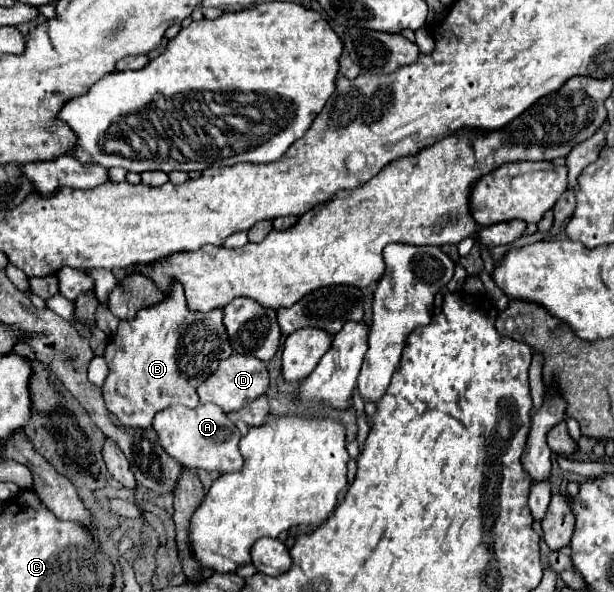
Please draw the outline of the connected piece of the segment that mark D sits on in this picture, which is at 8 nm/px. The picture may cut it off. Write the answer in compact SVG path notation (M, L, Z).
M231 355L223 359L217 367L217 371L199 385L197 393L201 397L201 403L215 403L219 405L225 413L239 411L257 397L261 397L269 387L269 373L265 369L265 363L255 359L253 355Z

